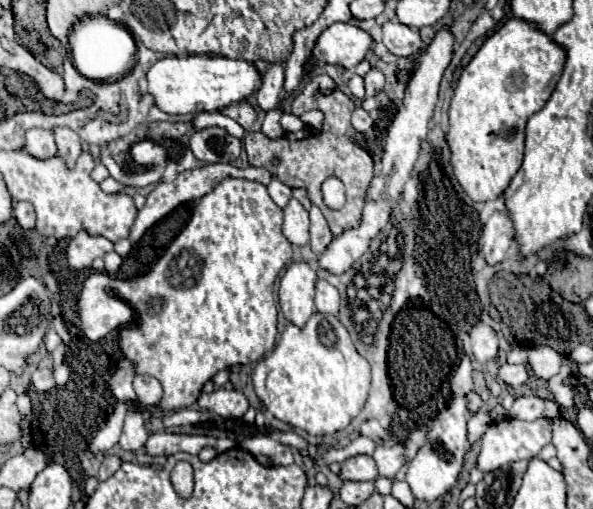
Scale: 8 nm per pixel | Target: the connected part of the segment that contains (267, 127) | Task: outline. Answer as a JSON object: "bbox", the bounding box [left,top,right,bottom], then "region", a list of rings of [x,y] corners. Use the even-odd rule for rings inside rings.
{"bbox":[262,110,284,138],"region":[[[270,110],[266,112],[266,118],[262,122],[262,134],[268,136],[268,138],[280,138],[284,134],[284,130],[280,128],[278,120],[280,120],[282,112],[280,110]]]}

